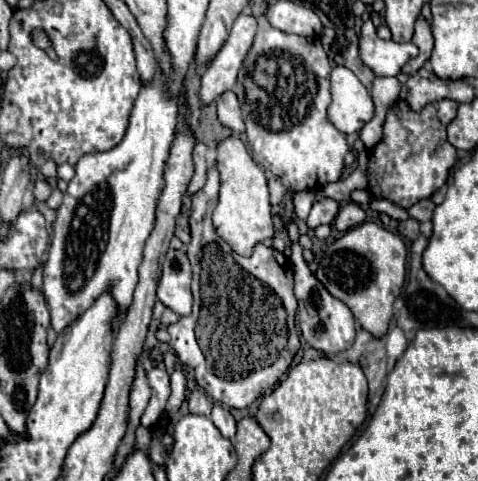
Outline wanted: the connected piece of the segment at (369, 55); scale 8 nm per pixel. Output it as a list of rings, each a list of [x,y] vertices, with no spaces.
[[[372,21],[362,25],[360,57],[376,75],[398,75],[402,65],[416,55],[418,49],[414,43],[394,43],[392,39],[384,41],[376,35]]]

